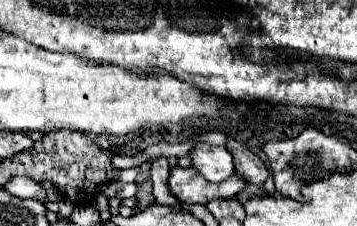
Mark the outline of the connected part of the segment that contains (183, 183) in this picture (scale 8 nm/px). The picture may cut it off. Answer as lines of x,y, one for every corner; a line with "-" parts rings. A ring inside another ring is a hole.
175,167
169,177
169,189
173,191
173,195
179,197
179,201
187,205
193,205
193,203
207,205
213,199
235,197
247,185
249,185
247,179
241,175
231,175
221,183
209,183
201,175
197,175
193,167

